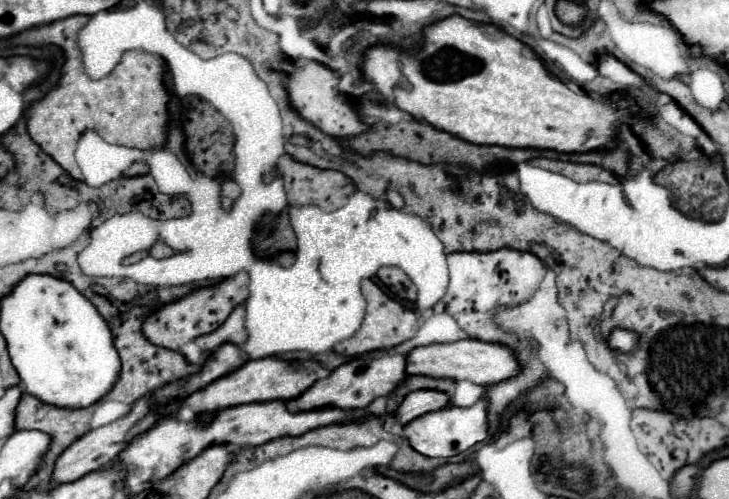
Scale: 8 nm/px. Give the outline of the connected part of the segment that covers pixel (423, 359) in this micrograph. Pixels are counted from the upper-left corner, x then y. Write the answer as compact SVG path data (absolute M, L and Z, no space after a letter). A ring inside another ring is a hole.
M458 340L458 342L436 342L428 346L412 348L406 354L406 374L408 376L430 376L430 378L450 378L450 380L470 380L480 386L490 386L512 378L518 372L518 362L506 346L478 342L478 340Z

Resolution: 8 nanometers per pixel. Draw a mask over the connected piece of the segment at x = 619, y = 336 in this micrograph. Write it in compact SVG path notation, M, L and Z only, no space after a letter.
M614 330L608 338L608 344L610 348L614 350L620 350L620 352L630 352L636 348L636 342L638 342L638 334L630 332L630 330Z

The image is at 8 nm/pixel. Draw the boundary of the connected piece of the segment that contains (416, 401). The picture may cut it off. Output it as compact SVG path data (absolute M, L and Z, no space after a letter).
M418 390L418 392L410 392L404 402L398 408L396 418L402 424L412 422L418 416L424 416L428 412L440 410L444 408L448 402L448 396L444 392L436 392L436 390Z

